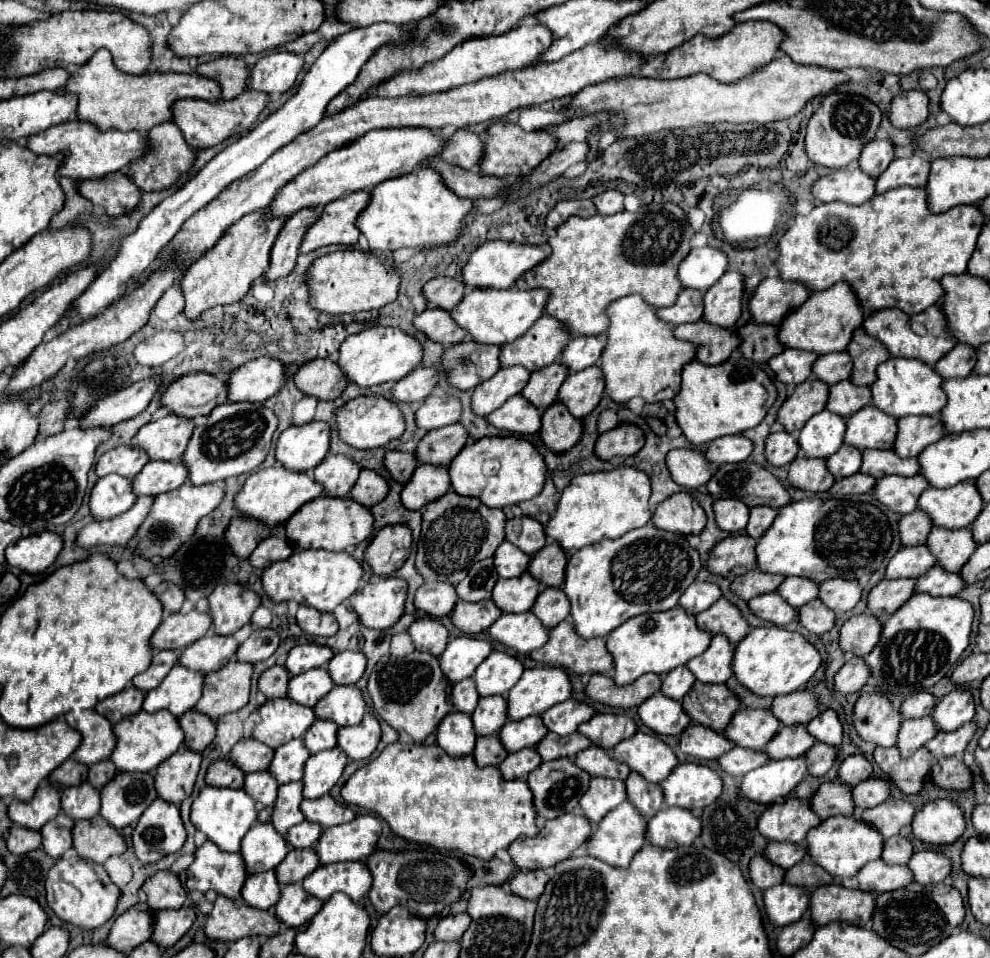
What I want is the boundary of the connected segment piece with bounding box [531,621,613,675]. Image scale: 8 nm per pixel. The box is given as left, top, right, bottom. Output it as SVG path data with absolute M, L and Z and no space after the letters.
M561 621L561 625L553 627L549 631L549 643L533 651L531 659L543 665L565 667L577 675L611 673L613 669L613 657L607 651L605 639L583 639L569 621Z

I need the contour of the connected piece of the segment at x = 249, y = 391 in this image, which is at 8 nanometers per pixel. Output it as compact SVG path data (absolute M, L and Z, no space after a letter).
M275 357L253 359L235 369L227 385L229 401L263 403L285 385L285 365Z

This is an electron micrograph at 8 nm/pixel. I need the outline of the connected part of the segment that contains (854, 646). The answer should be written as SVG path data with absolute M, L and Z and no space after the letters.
M855 615L841 627L841 649L845 653L853 653L857 657L865 657L879 643L883 631L883 623L871 615Z

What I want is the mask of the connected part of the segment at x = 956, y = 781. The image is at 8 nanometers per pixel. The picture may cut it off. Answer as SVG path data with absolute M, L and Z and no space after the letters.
M943 757L933 765L933 783L941 789L969 789L973 783L971 769L959 757Z

